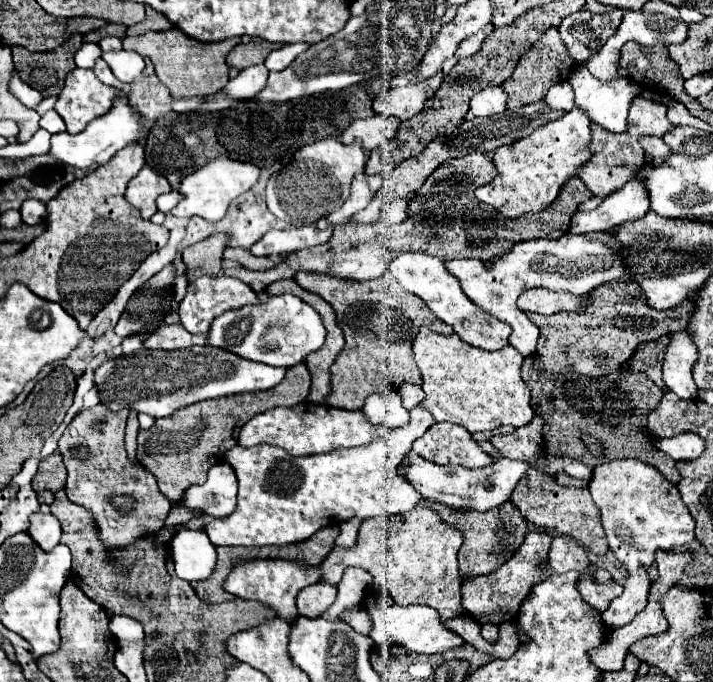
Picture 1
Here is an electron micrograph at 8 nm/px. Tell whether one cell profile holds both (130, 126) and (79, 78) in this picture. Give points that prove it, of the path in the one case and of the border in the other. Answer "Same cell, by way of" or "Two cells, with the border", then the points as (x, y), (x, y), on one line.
Two cells, with the border (88, 124), (109, 113), (113, 109), (114, 104), (116, 104), (116, 100), (121, 97), (118, 89), (103, 83), (93, 73), (92, 69)

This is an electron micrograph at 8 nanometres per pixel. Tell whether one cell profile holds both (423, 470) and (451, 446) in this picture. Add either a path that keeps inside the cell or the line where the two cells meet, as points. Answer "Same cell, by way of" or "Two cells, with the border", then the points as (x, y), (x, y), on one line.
Two cells, with the border (413, 450), (415, 453), (423, 456), (423, 459), (439, 465), (453, 464), (471, 469), (482, 469), (483, 467), (494, 465), (496, 459)

